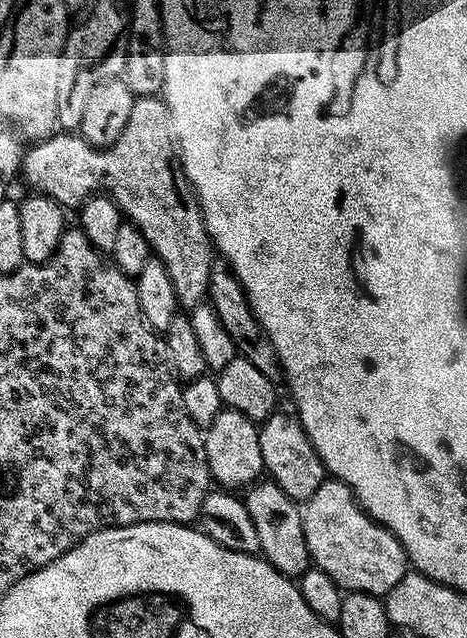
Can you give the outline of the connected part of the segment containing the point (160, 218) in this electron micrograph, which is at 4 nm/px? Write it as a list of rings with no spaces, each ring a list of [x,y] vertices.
[[[142,113],[132,114],[129,124],[121,128],[117,140],[111,146],[99,150],[91,146],[77,132],[56,132],[49,138],[34,143],[32,150],[24,153],[21,163],[21,178],[31,185],[32,191],[45,194],[64,208],[78,208],[96,192],[106,192],[126,221],[132,222],[151,245],[151,253],[159,259],[173,280],[173,292],[180,307],[190,312],[194,306],[204,305],[209,288],[209,272],[213,265],[213,243],[203,211],[199,208],[199,199],[195,197],[190,185],[185,184],[177,165],[177,151],[168,119],[143,119]]]

